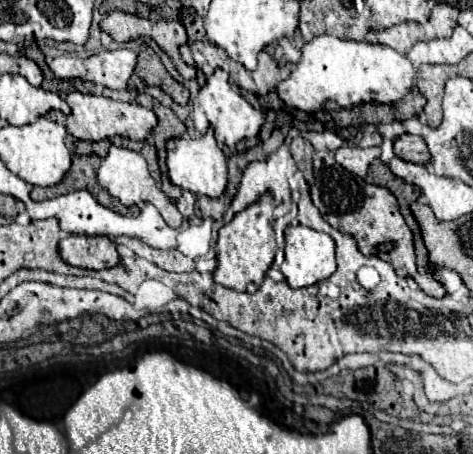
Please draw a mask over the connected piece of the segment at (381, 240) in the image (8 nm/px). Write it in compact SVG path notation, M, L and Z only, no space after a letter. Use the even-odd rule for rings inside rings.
M338 164L326 170L326 184L318 180L310 186L312 202L320 210L322 218L342 234L348 234L356 240L358 250L364 256L376 256L386 262L390 262L396 270L398 276L402 278L414 278L416 284L420 286L422 292L426 292L432 298L444 298L446 290L442 288L440 282L436 282L430 274L422 276L416 270L416 258L414 258L414 244L412 244L412 232L406 226L396 198L390 194L390 190L382 186L372 186L366 184L362 178L346 172Z

